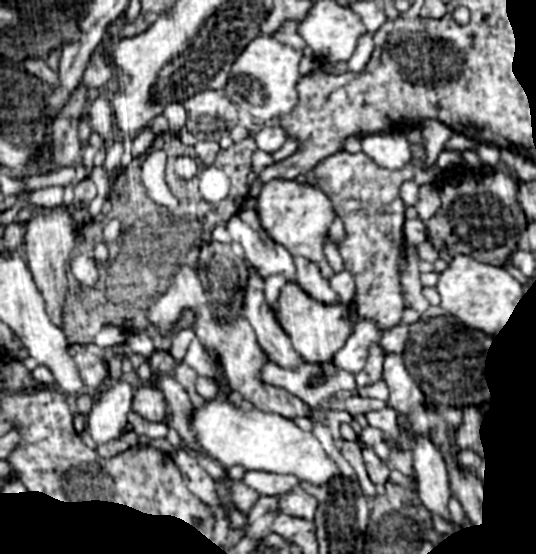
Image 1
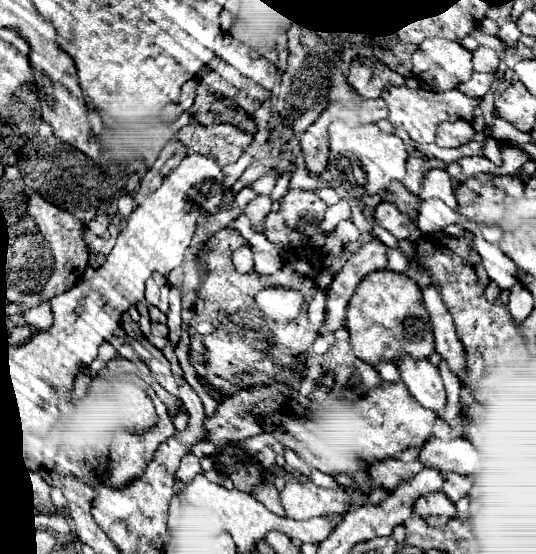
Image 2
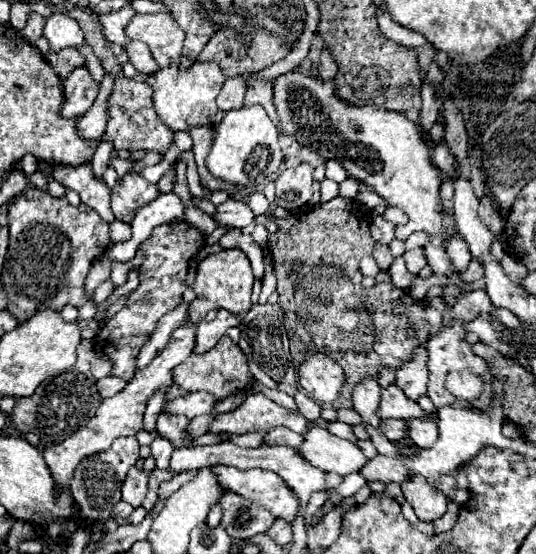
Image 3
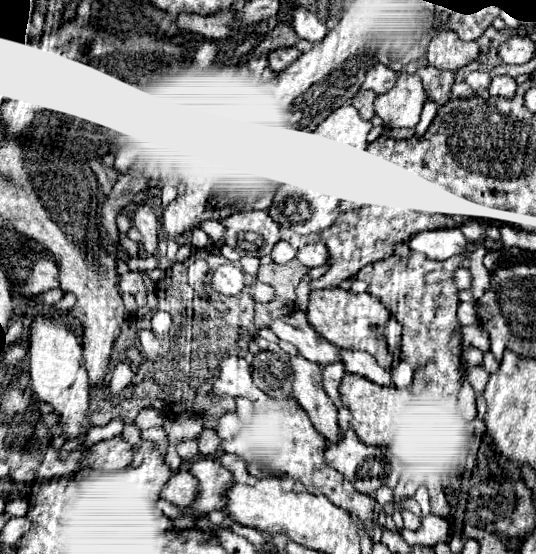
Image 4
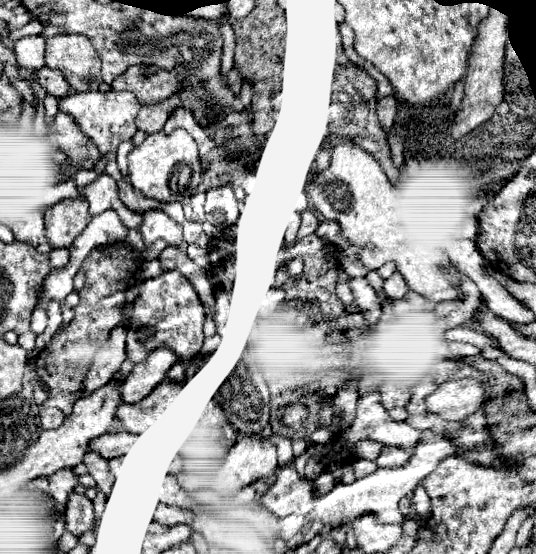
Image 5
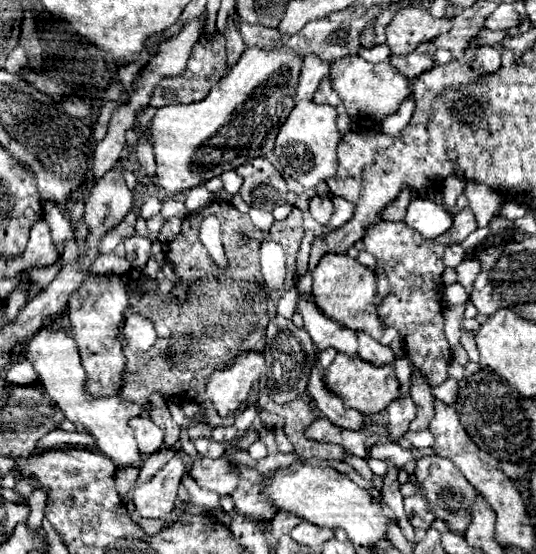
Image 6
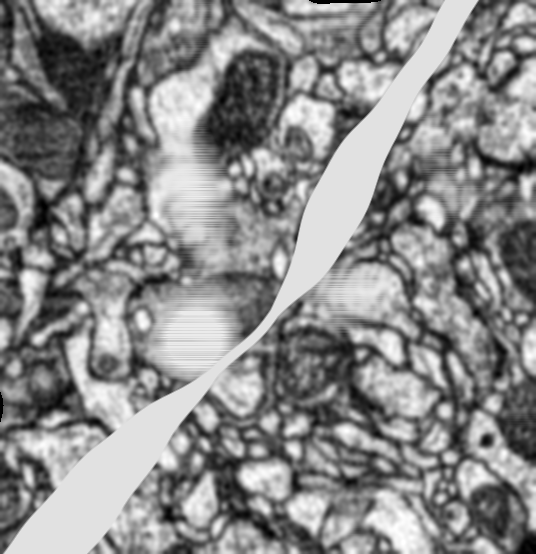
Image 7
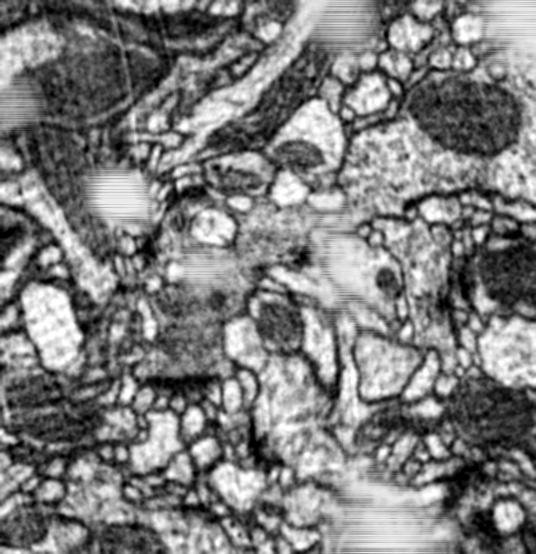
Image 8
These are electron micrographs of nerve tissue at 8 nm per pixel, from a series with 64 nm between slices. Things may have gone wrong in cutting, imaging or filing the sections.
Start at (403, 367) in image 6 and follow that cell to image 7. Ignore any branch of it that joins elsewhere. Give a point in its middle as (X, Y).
(447, 409)

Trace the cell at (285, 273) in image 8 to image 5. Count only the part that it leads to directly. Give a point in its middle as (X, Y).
(141, 381)

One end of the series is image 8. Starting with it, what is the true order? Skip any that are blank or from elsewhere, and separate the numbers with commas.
8, 4, 1, 6, 7, 3, 5, 2

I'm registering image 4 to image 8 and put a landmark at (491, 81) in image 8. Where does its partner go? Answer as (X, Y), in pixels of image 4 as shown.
(527, 108)

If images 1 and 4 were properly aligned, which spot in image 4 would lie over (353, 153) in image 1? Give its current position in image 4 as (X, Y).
(397, 252)

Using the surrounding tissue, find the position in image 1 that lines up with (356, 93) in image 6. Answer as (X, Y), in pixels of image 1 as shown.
(325, 38)

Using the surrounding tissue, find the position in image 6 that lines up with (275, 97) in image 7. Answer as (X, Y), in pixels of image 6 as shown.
(279, 114)

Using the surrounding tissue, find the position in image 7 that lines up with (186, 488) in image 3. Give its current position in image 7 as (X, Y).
(407, 512)

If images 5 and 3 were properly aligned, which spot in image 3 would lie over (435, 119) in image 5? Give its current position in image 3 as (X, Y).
(490, 87)

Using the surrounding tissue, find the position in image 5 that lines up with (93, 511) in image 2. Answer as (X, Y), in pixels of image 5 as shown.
(515, 495)

